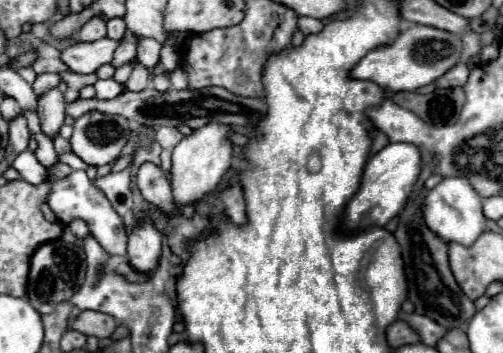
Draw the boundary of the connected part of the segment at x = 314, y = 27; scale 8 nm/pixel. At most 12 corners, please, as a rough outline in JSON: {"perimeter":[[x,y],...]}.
{"perimeter":[[308,16],[298,18],[298,28],[304,34],[322,30],[322,22]]}

